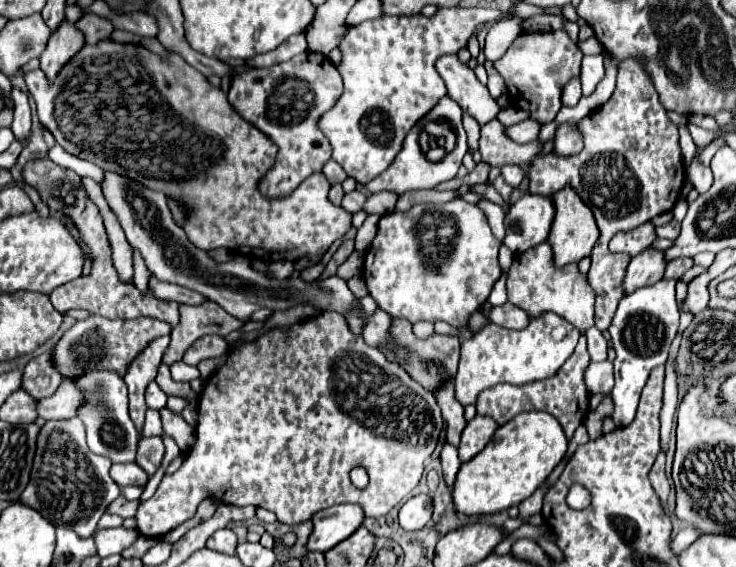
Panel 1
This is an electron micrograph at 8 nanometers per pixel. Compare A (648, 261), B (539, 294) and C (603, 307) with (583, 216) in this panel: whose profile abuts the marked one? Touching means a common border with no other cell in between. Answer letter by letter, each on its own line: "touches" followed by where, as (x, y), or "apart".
A: apart
B: touches (553, 258)
C: touches (588, 208)

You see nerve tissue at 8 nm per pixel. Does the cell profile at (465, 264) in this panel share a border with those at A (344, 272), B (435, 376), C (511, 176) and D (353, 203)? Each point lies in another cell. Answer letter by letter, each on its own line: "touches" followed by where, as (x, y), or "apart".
A: touches (362, 263)
B: touches (404, 318)
C: apart
D: apart

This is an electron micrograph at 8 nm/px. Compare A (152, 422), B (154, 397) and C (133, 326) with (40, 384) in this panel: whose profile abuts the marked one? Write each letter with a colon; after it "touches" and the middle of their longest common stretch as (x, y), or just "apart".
A: apart
B: apart
C: touches (56, 365)

